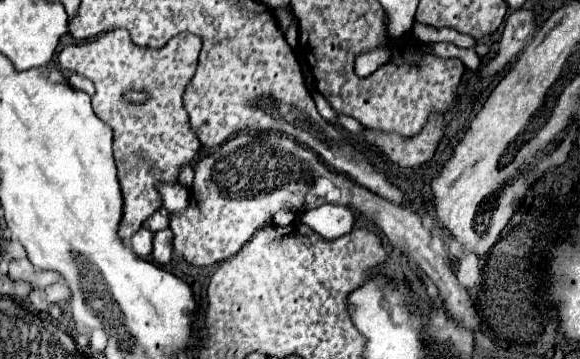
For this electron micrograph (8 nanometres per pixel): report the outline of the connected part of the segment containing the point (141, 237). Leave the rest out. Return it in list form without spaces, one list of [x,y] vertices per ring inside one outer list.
[[[141,228],[141,230],[131,238],[131,244],[133,244],[133,252],[135,252],[139,258],[149,258],[151,252],[153,252],[153,232],[149,232],[147,228]]]

